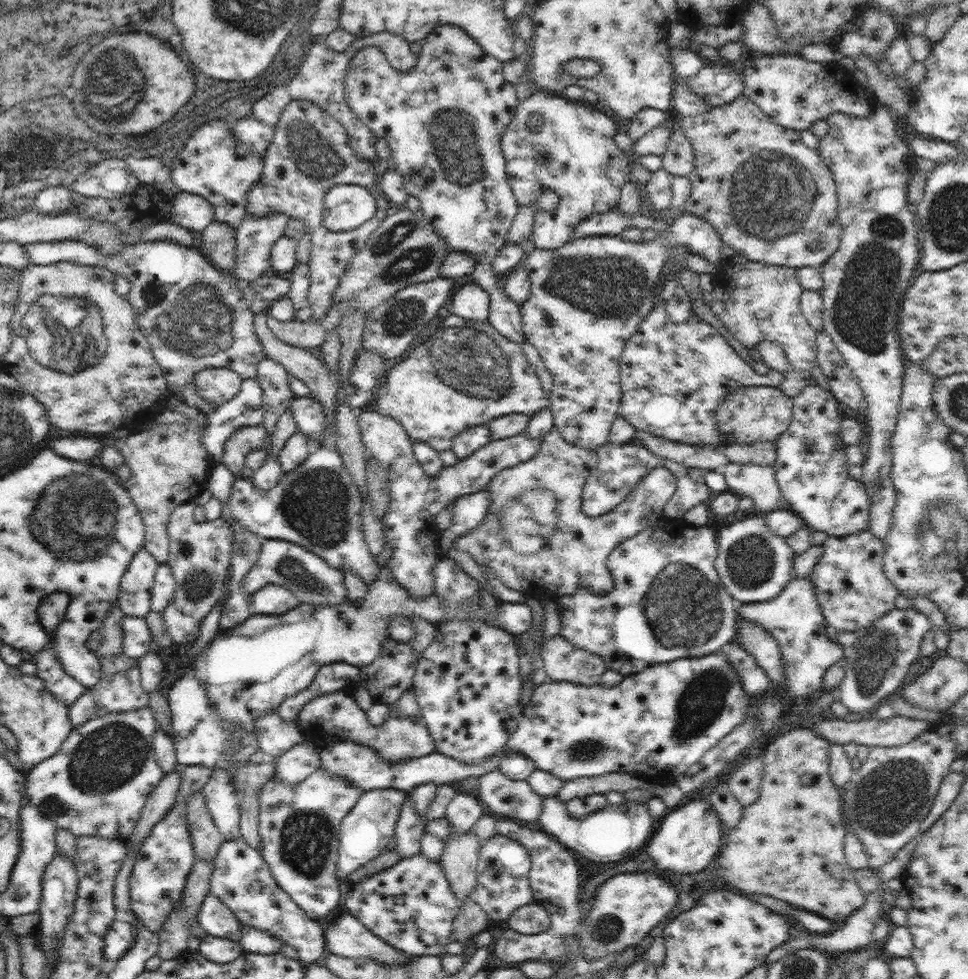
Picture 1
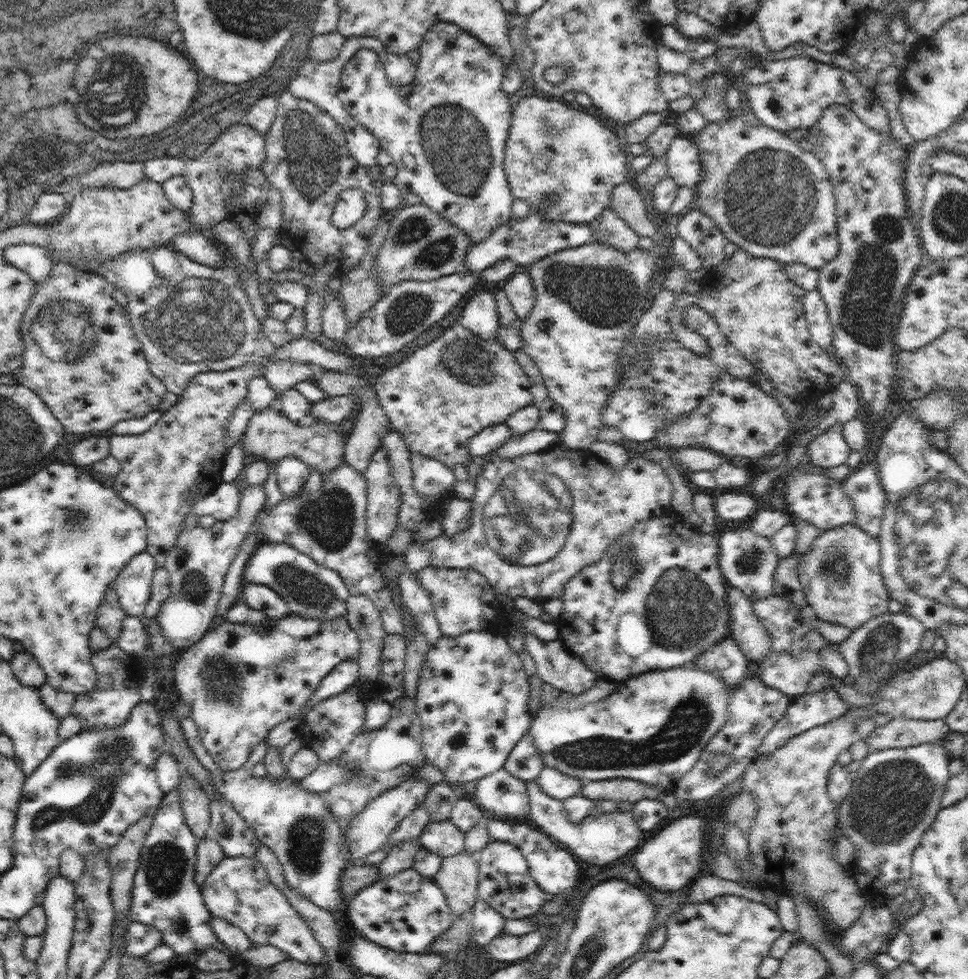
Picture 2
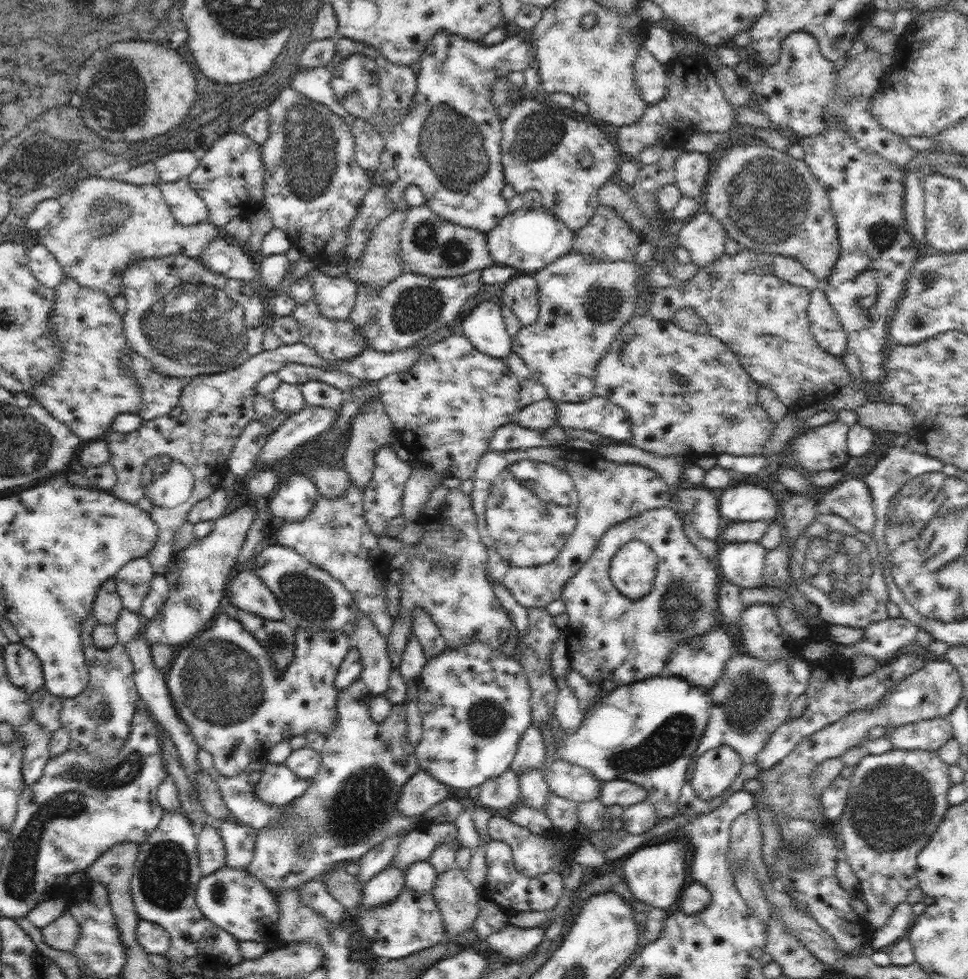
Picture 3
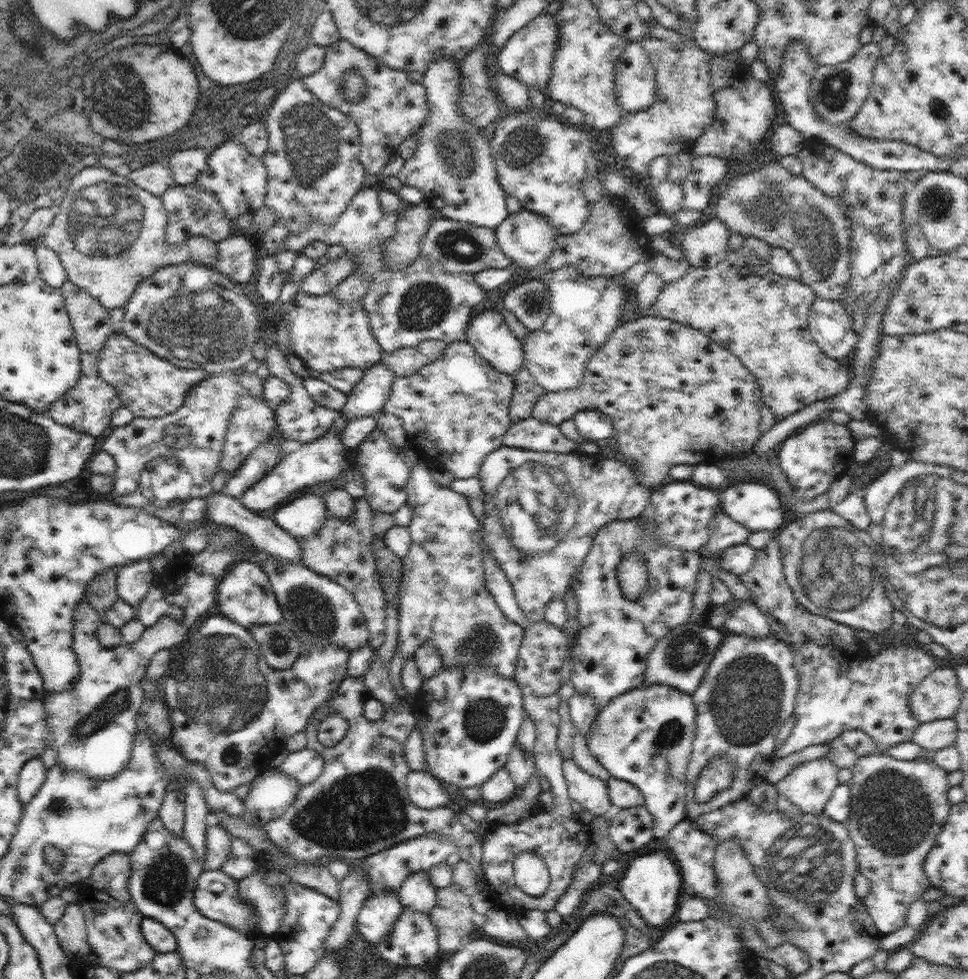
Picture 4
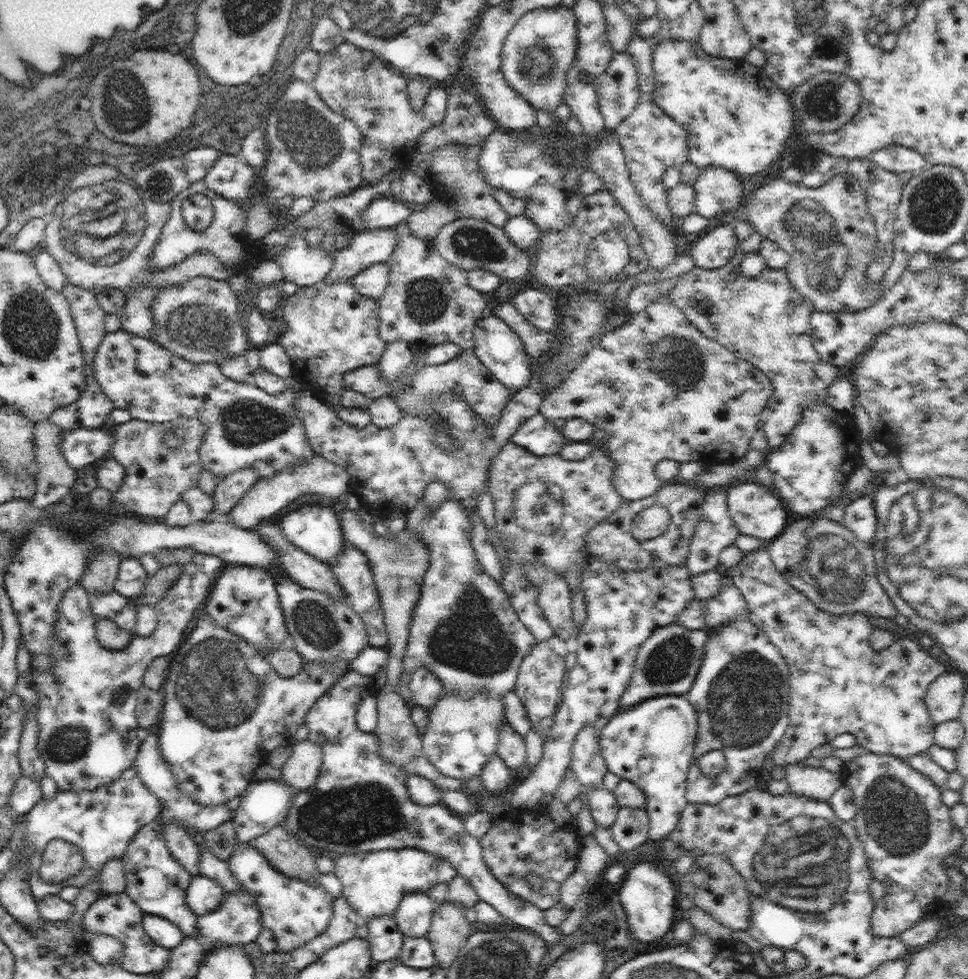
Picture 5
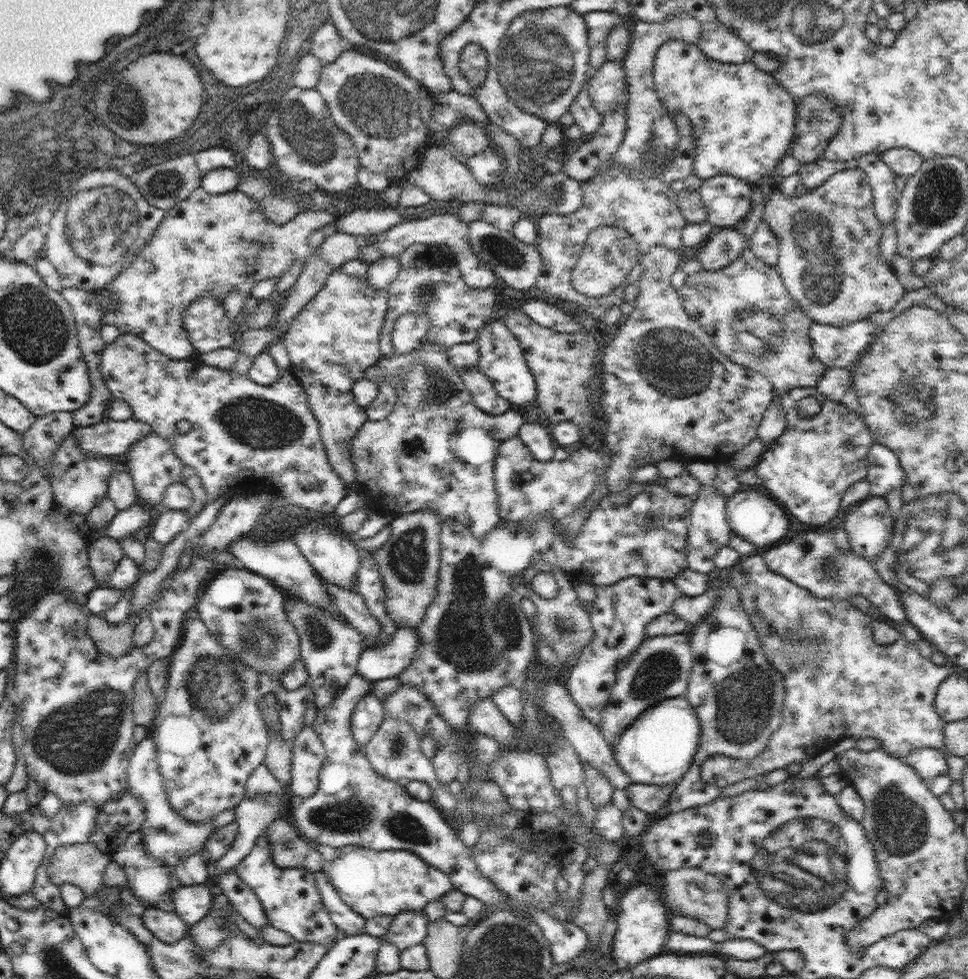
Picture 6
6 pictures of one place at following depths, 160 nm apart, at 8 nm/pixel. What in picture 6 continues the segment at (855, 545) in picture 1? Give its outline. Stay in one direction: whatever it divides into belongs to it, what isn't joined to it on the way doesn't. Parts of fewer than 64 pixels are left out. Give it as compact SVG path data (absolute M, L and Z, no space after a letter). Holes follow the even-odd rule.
M793 530L786 539L772 546L772 550L768 550L763 557L772 572L785 576L819 599L836 602L848 600L853 594L859 594L879 608L882 615L896 623L904 624L907 621L899 592L883 580L872 562L855 554L852 549L844 552L838 548L830 534L810 532L810 536L806 536L796 534Z

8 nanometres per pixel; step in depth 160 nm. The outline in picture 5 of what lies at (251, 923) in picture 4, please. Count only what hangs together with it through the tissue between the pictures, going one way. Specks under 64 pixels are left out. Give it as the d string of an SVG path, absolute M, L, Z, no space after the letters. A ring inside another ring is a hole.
M202 874L192 877L186 891L186 903L196 916L214 912L224 898L223 888L211 878Z

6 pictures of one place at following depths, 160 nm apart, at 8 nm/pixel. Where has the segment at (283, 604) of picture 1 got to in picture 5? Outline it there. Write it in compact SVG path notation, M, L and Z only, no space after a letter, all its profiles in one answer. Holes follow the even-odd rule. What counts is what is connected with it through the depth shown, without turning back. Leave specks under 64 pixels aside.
M236 566L226 568L218 577L214 588L205 603L205 611L212 616L216 625L246 639L262 655L284 647L284 638L288 636L279 594L274 578L265 568L257 566Z

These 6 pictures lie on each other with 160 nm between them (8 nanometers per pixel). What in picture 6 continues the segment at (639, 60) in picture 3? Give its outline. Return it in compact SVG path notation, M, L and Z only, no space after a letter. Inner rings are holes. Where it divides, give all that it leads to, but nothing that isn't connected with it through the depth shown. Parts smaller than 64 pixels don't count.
M607 60L589 80L589 97L602 115L617 109L627 98L627 80L620 60Z

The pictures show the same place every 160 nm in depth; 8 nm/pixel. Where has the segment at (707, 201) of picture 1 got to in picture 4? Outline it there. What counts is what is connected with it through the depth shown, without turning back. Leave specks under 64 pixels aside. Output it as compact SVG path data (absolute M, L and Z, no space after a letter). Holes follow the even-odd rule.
M777 160L772 164L746 172L742 176L724 182L716 195L716 207L713 209L714 216L724 223L731 231L743 234L745 238L754 235L761 238L771 247L780 247L788 251L800 268L800 279L806 284L816 297L826 300L845 300L850 289L850 249L852 222L846 216L846 206L838 202L832 196L826 196L821 190L810 185L803 175L790 173L782 167Z

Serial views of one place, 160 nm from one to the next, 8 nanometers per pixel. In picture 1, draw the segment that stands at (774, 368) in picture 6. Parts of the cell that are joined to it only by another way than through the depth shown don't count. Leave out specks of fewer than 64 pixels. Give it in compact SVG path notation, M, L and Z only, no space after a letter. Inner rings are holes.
M735 253L723 259L722 270L714 279L713 301L710 304L712 312L723 322L726 330L739 340L746 348L755 354L759 344L772 342L784 350L789 362L789 369L784 373L779 389L786 396L798 396L806 386L807 378L812 377L812 370L817 362L816 337L817 332L808 324L800 306L802 286L798 283L797 269L789 266L771 265L750 260L747 256Z

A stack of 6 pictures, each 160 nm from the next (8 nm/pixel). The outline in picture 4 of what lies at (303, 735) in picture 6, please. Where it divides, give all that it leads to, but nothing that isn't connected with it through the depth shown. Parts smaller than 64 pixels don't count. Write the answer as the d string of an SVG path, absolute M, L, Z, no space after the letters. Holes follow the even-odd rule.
M304 747L303 750L290 753L278 770L297 780L300 787L312 784L323 771L324 760L315 749Z

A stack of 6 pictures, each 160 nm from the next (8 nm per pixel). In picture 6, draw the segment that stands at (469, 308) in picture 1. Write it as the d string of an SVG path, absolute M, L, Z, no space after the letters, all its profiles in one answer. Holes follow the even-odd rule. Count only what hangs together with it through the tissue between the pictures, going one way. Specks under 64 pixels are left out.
M490 319L479 330L476 342L479 344L479 361L476 367L488 377L494 385L494 390L513 406L532 406L537 398L536 381L528 368L518 339L508 330L504 321Z

